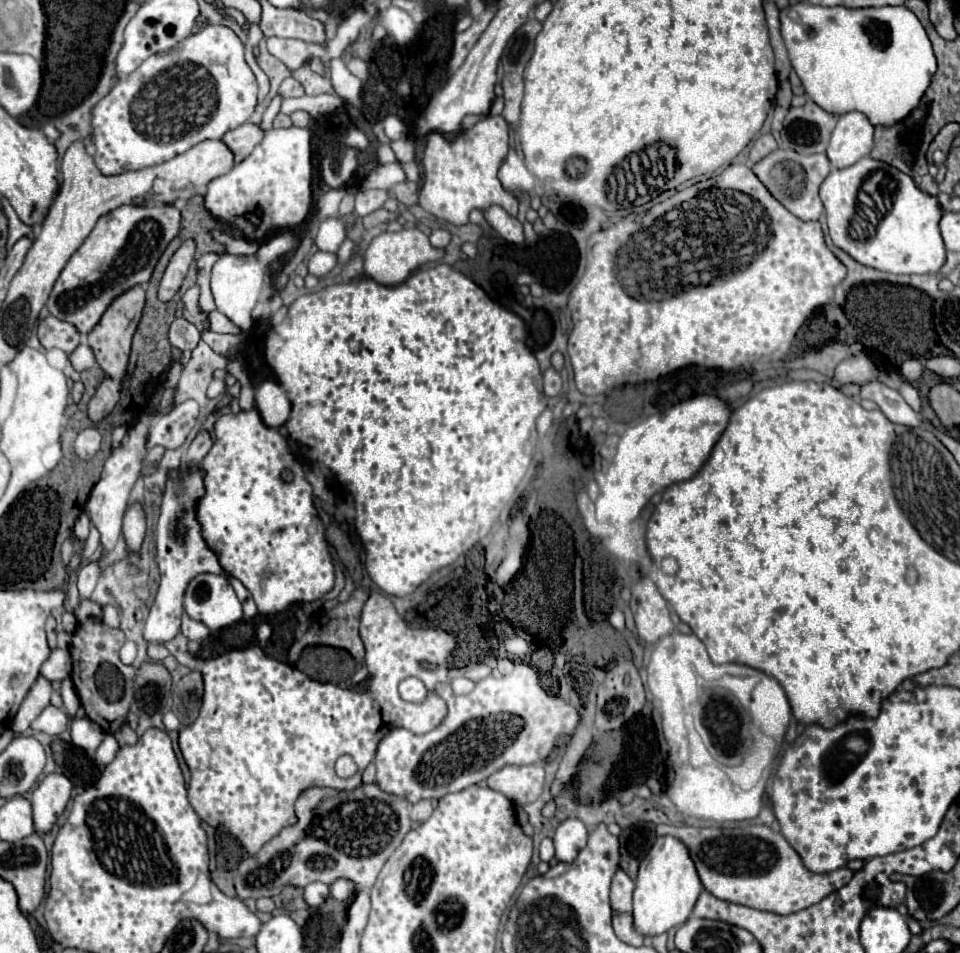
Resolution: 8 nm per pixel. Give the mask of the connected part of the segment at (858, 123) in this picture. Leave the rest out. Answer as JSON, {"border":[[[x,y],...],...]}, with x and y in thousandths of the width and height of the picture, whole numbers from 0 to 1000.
{"border":[[[886,116],[874,123],[861,154],[861,165],[868,175],[878,177],[886,175],[897,165],[905,163],[907,154],[909,154],[909,131],[901,121]]]}

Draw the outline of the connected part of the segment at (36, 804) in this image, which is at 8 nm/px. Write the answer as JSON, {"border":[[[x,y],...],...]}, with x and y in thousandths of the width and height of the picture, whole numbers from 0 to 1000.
{"border":[[[64,809],[51,811],[34,830],[34,859],[41,874],[49,874],[59,857],[68,851],[75,835],[76,823]]]}

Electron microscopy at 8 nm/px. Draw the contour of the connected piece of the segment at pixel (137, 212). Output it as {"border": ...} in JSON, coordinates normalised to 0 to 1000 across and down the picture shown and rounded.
{"border":[[[128,215],[107,226],[64,284],[49,316],[51,328],[91,352],[124,310],[157,293],[166,268],[186,240],[189,221],[182,215]]]}

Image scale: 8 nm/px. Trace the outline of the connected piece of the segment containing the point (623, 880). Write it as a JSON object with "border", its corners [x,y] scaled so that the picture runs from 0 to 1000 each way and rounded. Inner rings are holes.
{"border":[[[643,914],[636,929],[636,952],[643,958],[659,956],[659,933],[661,927],[653,920],[651,914]]]}

